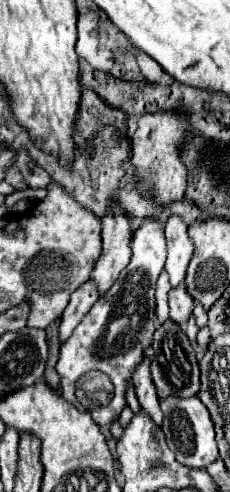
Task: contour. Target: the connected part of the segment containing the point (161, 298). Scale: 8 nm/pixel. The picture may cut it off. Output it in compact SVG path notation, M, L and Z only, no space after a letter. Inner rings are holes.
M162 272L162 276L158 278L158 288L156 288L156 316L158 316L158 324L168 320L168 290L170 290L170 282L168 282L166 272Z

